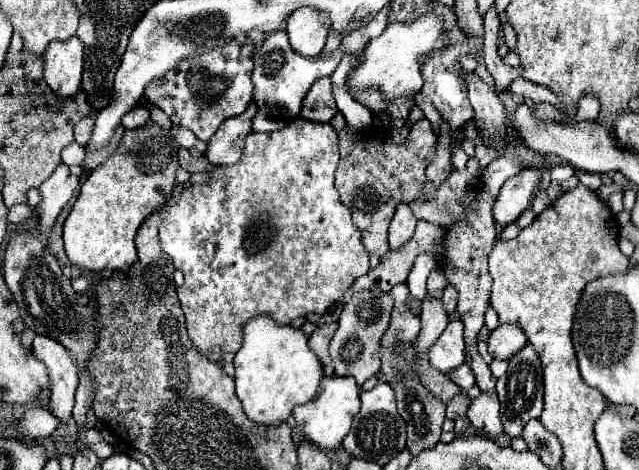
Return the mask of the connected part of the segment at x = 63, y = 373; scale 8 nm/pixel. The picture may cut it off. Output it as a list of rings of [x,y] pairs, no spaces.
[[[36,336],[34,338],[34,356],[46,364],[48,376],[50,376],[50,414],[54,414],[62,424],[66,424],[74,410],[74,398],[78,388],[78,374],[76,366],[72,364],[72,358],[64,346],[58,342],[52,342],[52,338]]]

